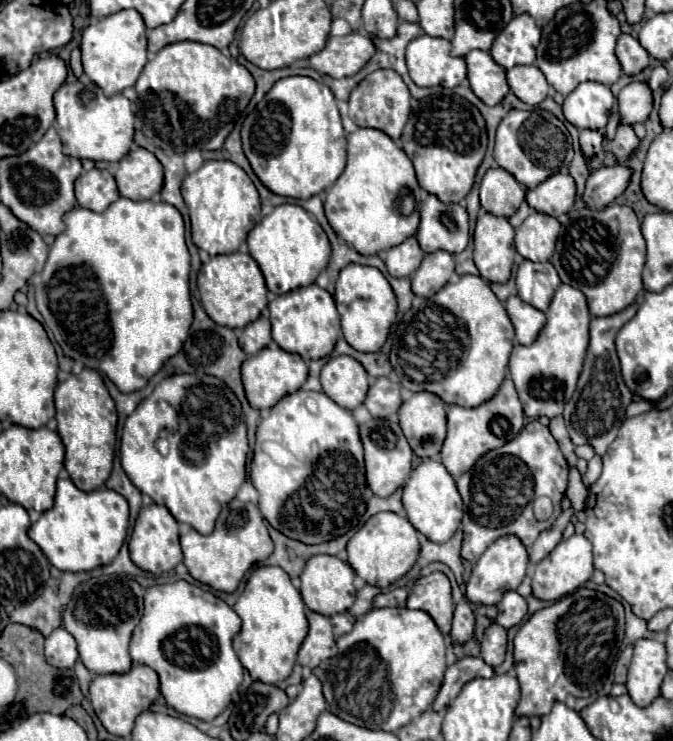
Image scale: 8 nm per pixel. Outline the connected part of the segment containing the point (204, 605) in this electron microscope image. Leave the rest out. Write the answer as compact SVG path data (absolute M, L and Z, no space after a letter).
M177 580L147 590L143 618L137 624L129 654L159 674L161 694L177 712L199 720L219 716L243 680L243 666L231 646L241 618L221 598L195 584Z

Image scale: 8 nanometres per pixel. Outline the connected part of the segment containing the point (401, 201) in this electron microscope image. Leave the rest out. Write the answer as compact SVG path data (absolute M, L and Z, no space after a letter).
M359 128L347 136L347 166L327 190L325 216L335 234L359 254L371 256L389 250L419 228L421 186L407 154L381 130Z

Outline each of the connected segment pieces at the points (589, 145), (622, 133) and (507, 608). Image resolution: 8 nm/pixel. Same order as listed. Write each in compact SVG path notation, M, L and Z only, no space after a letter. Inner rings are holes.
M581 130L581 134L579 134L579 144L581 144L581 152L583 152L583 156L585 158L593 158L593 144L595 144L595 140L599 138L599 134L597 134L597 130Z
M619 124L615 140L609 142L609 150L615 154L617 160L627 162L639 150L639 144L641 144L641 140L633 132L633 128L625 126L625 124Z
M505 592L503 600L497 604L497 610L499 612L495 622L501 624L503 628L511 628L511 626L517 626L525 618L527 602L517 592Z

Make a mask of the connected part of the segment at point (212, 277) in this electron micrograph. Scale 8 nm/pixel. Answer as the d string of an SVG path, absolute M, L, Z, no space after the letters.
M233 252L223 256L213 256L201 266L197 276L197 288L201 294L201 304L209 318L221 326L245 328L249 322L257 320L267 308L267 286L257 262L249 254Z

